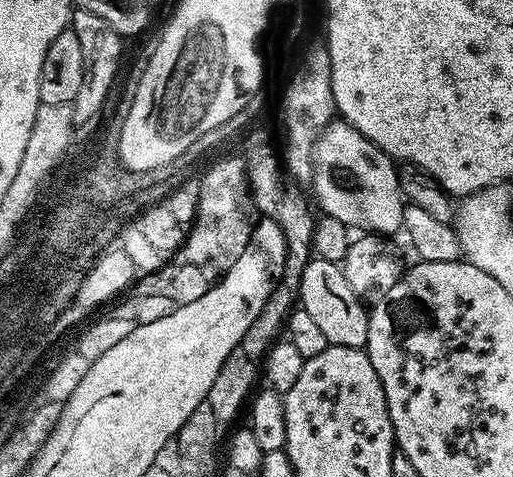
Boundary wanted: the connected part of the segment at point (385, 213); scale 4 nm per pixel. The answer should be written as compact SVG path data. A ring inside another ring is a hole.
M335 120L326 127L326 133L319 139L314 150L314 188L322 204L321 213L327 218L344 220L344 224L362 232L373 232L379 236L391 236L403 229L406 217L407 199L403 195L400 170L395 159L369 136L346 120Z

